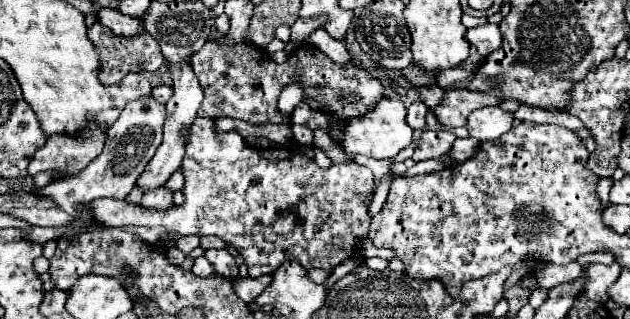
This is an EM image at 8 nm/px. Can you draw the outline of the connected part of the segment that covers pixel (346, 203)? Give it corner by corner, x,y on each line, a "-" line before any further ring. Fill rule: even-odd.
196,118
190,126
186,156
180,167
184,174
184,204
170,206
166,210
144,208
142,204
132,204
128,200
100,198
90,204
76,206
78,216
72,218
72,224
62,228
40,228
32,226
26,232
26,240
46,244
50,240
60,240
66,232
88,232
90,226
98,228
122,228
122,226
162,226
168,232
178,232
182,236
200,234
200,236
218,236
232,244
244,258
248,266
248,274
258,278
264,274
272,274
286,258
298,260
306,270
322,268
334,270
344,264
348,258
358,258
358,248
364,238
368,238
372,216
368,212
372,194
374,194
374,176
368,168
346,162
332,164
328,170
320,168
314,160
310,160
302,152
292,152
286,148
252,148
240,134
226,132
218,134
214,130
214,120

